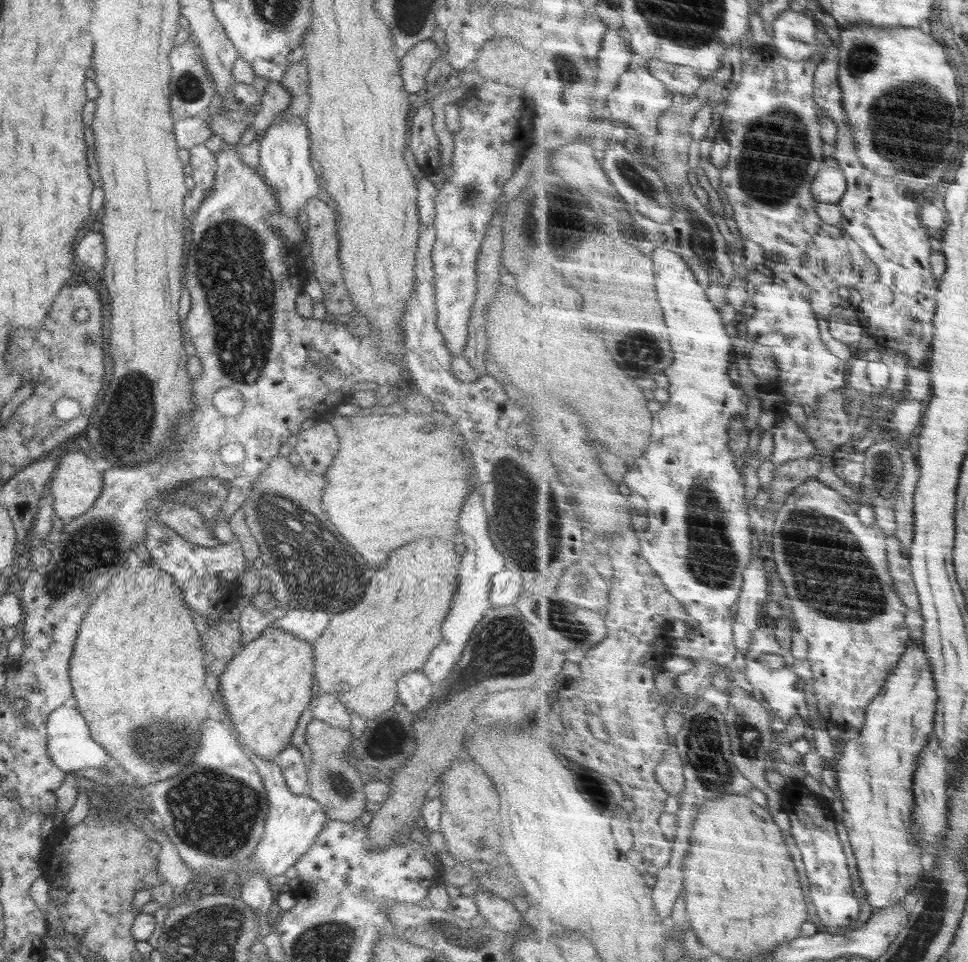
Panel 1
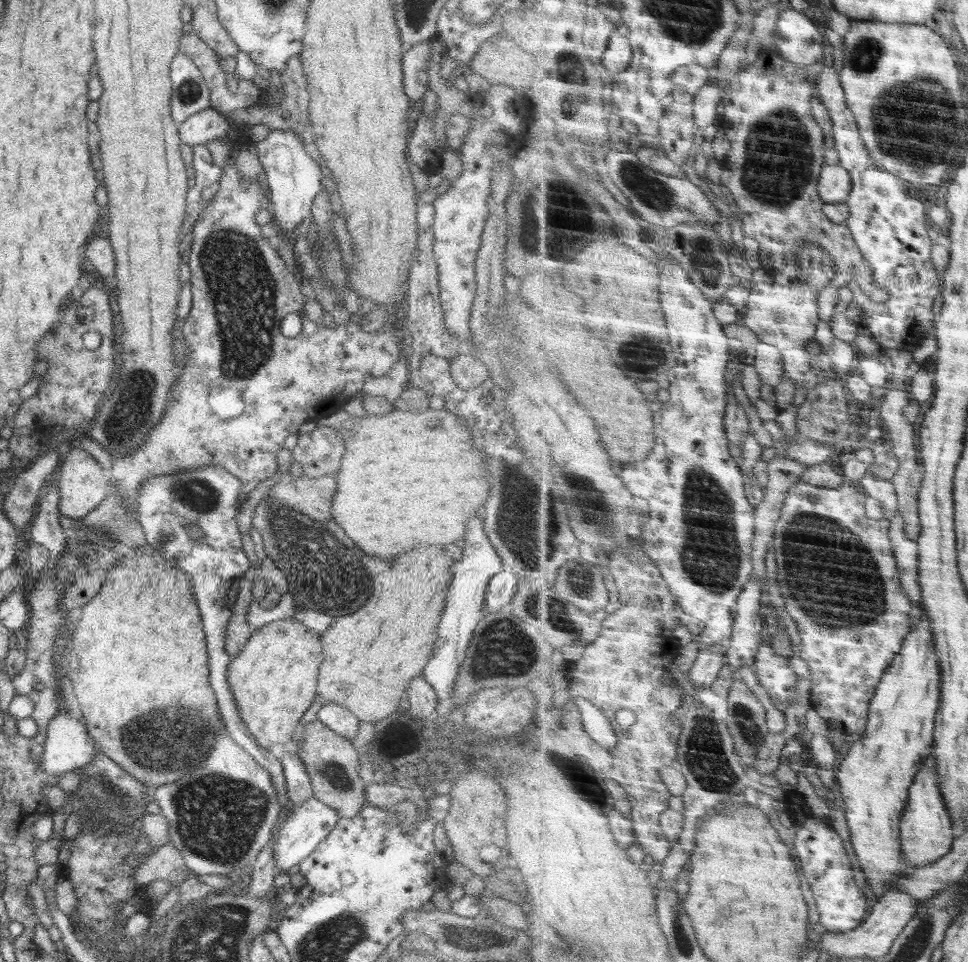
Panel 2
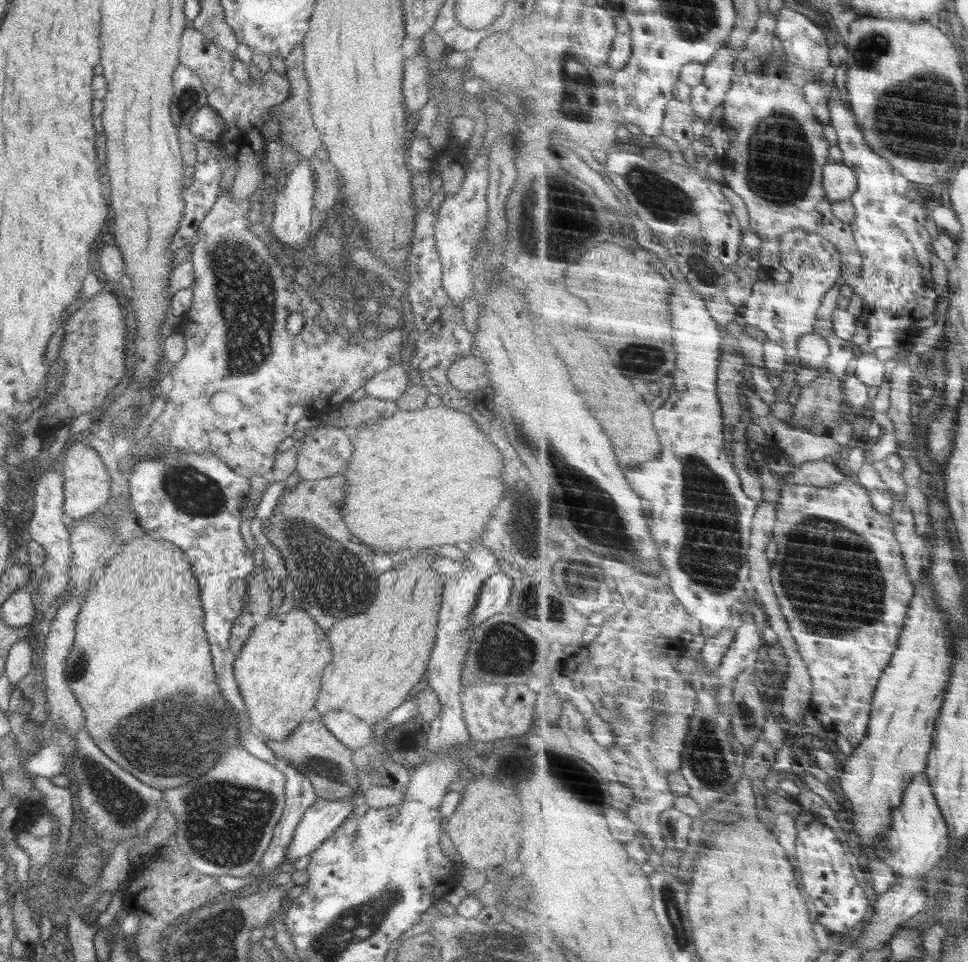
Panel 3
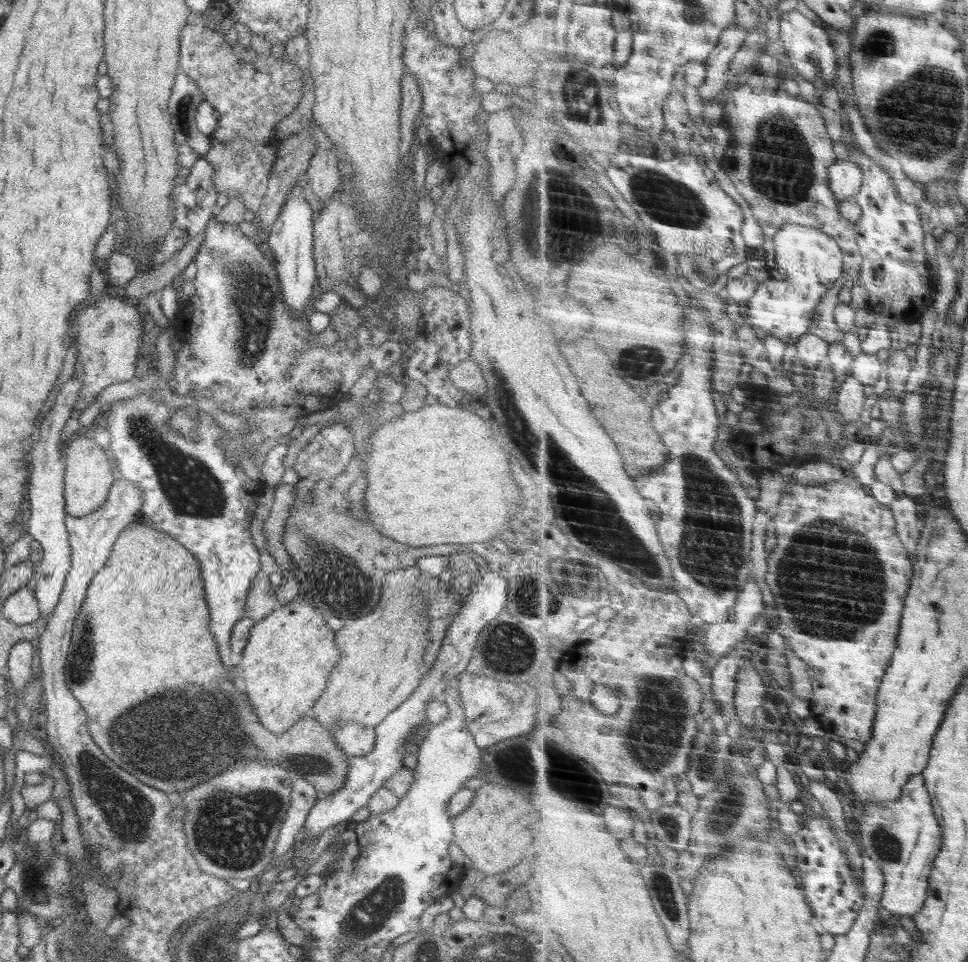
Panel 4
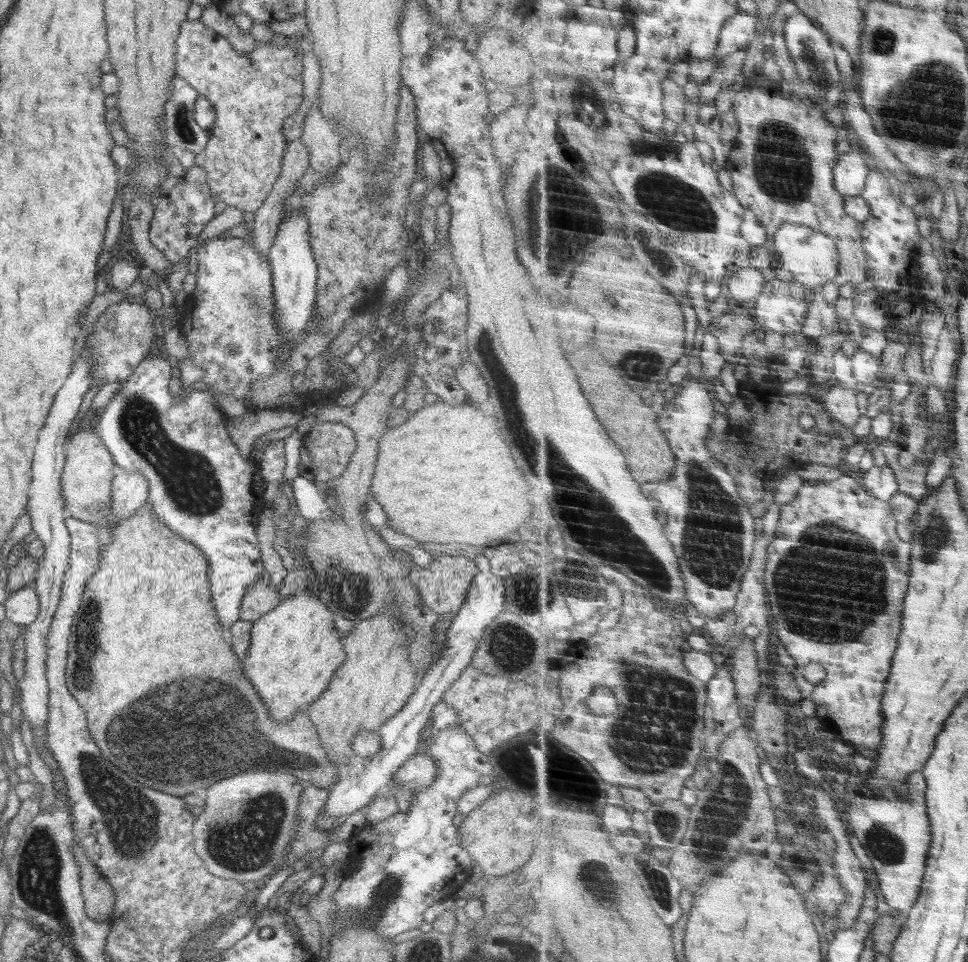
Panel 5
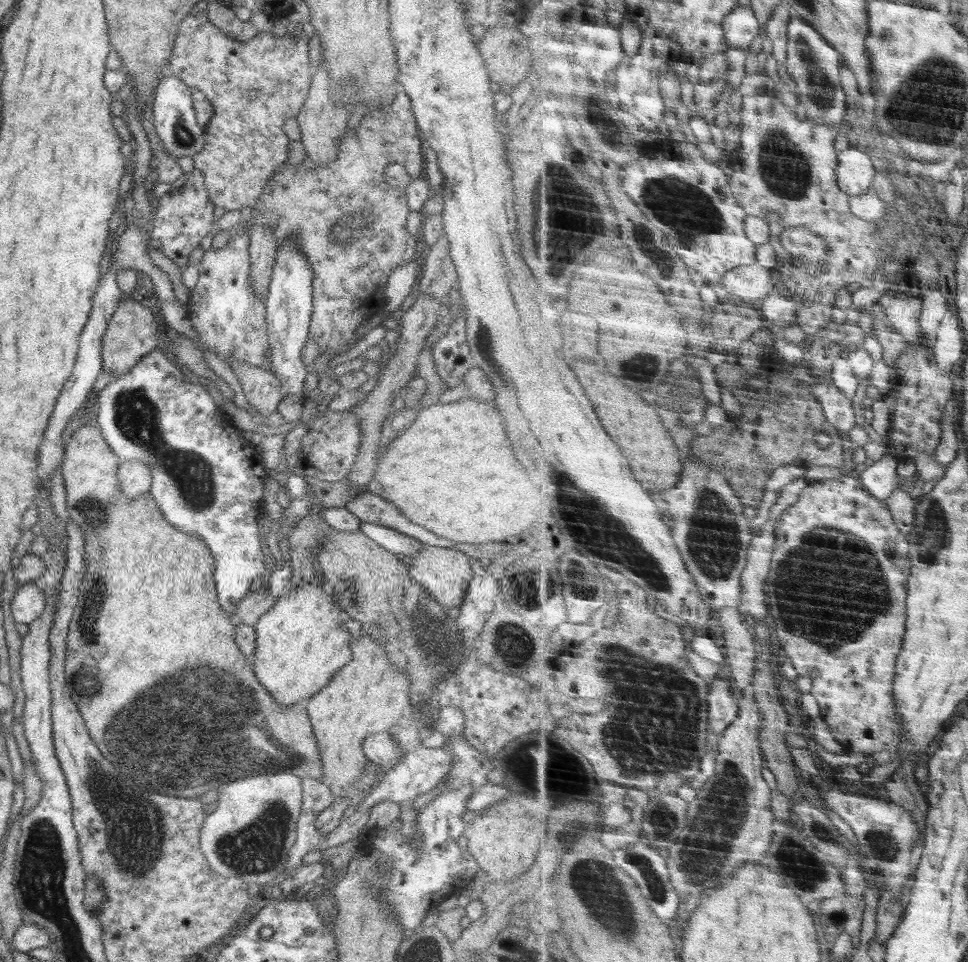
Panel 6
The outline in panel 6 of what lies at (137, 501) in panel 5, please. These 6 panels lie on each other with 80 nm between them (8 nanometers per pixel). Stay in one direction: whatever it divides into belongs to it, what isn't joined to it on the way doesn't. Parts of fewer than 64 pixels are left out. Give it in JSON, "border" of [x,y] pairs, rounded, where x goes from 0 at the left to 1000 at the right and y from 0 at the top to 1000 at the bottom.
{"border":[[[140,478],[126,480],[122,485],[121,496],[125,511],[131,514],[133,518],[153,512],[157,502],[155,485],[147,480],[140,480]]]}

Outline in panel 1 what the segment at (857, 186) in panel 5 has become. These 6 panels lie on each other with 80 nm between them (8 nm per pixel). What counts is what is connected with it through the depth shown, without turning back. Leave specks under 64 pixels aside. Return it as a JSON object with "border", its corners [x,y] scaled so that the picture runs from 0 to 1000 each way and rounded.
{"border":[[[851,174],[846,179],[840,201],[847,211],[867,211],[876,200],[876,186],[869,174]]]}

